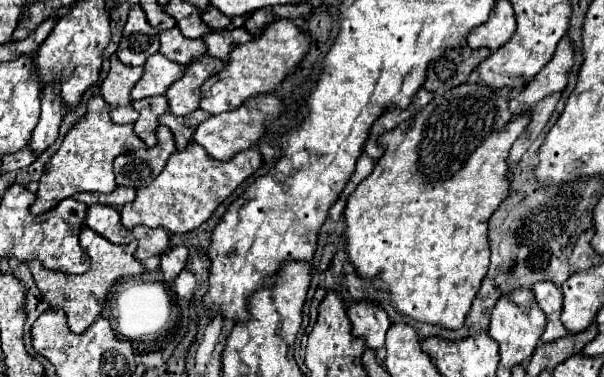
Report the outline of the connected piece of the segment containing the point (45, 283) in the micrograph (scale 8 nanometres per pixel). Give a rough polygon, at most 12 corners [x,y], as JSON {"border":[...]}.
{"border":[[87,226],[81,276],[29,262],[43,302],[61,308],[75,334],[103,310],[111,286],[145,270],[135,240],[119,246]]}

